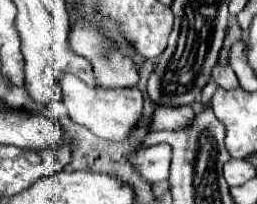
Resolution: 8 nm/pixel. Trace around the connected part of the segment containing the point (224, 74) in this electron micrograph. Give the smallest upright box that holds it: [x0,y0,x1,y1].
[213,65,239,89]

